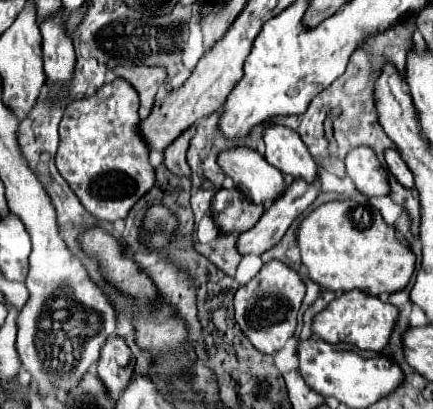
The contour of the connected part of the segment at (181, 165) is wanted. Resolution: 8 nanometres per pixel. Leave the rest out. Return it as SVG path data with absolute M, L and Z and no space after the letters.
M195 125L189 127L187 131L183 131L167 149L165 149L165 167L169 171L173 171L175 175L191 175L191 169L187 165L187 149L189 149L189 143L195 135Z

